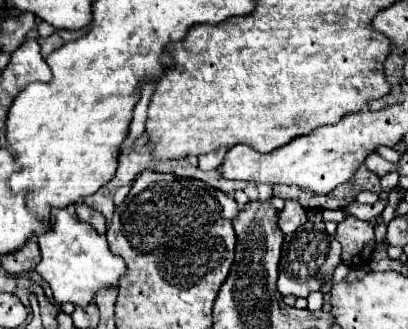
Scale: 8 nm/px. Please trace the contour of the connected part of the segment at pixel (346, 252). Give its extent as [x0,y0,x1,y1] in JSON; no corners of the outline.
[336,217,374,267]

